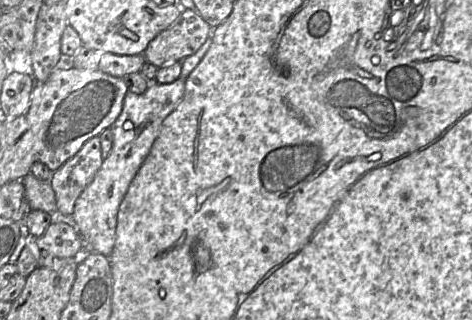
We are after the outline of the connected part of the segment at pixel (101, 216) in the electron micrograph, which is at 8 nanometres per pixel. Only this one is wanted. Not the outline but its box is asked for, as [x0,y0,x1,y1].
[71,35,212,257]

